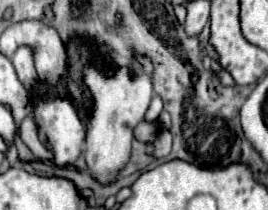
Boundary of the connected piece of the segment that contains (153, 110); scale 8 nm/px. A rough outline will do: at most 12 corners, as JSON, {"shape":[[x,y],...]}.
{"shape":[[154,94],[144,120],[154,122],[162,112],[162,98]]}

